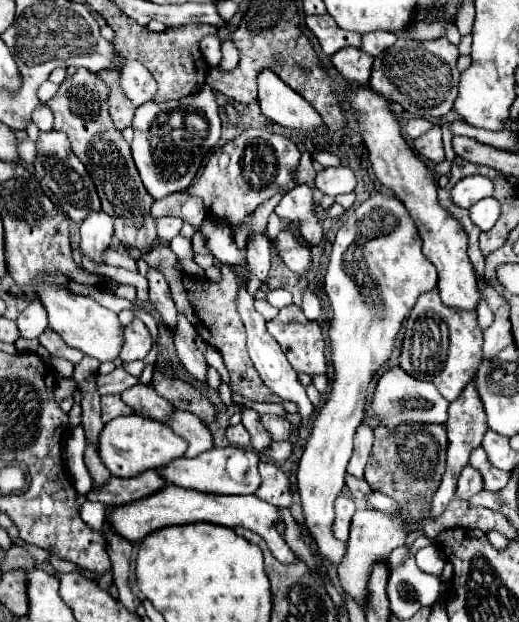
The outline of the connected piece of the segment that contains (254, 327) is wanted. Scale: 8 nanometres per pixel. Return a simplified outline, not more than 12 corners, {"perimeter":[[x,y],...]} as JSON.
{"perimeter":[[238,275],[238,313],[246,347],[270,391],[298,405],[302,421],[314,405],[266,319],[254,309],[246,275]]}

